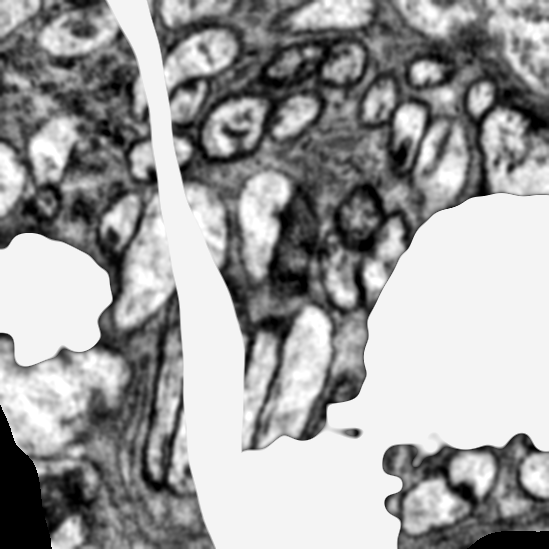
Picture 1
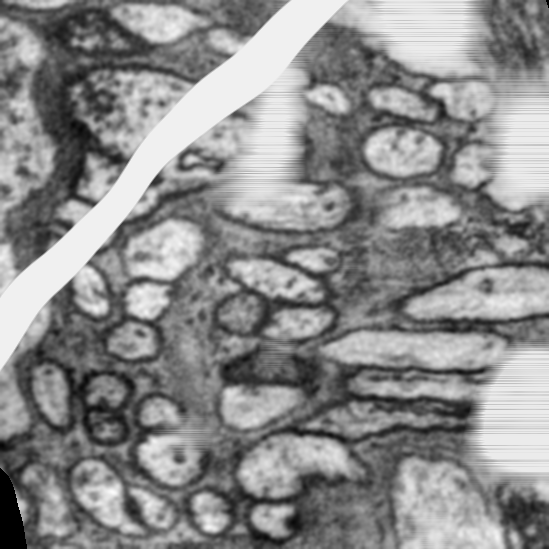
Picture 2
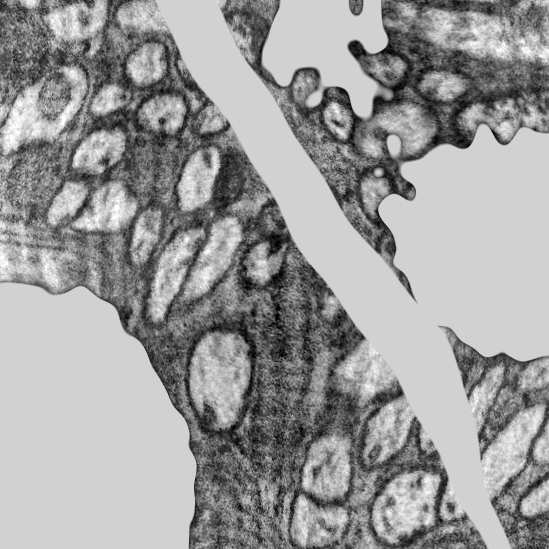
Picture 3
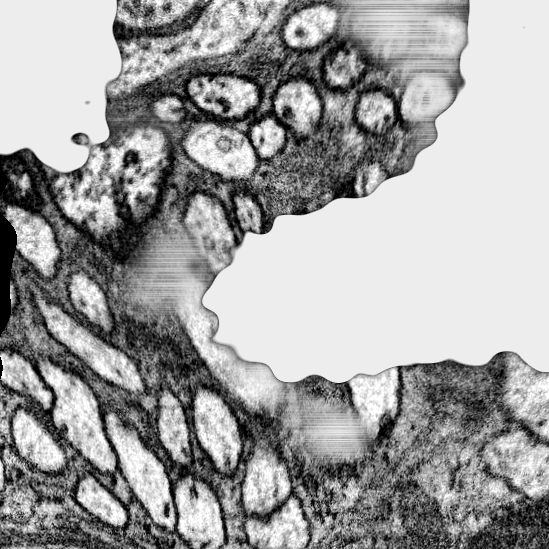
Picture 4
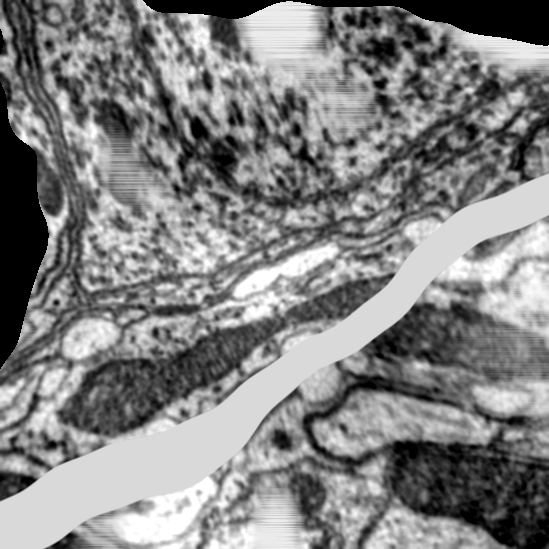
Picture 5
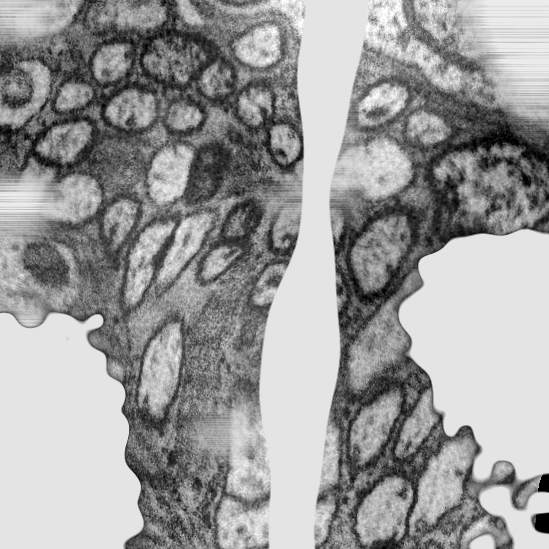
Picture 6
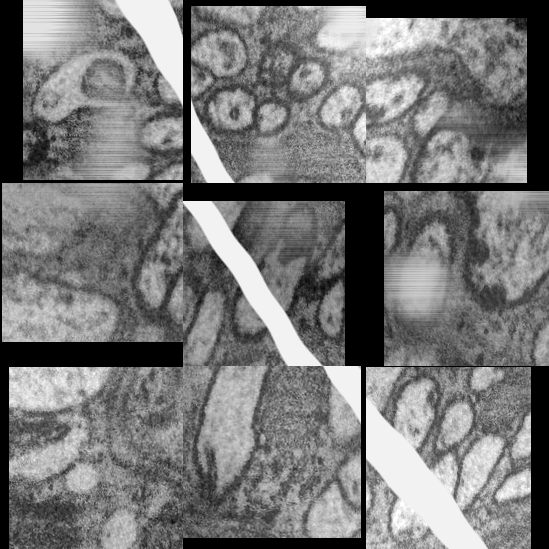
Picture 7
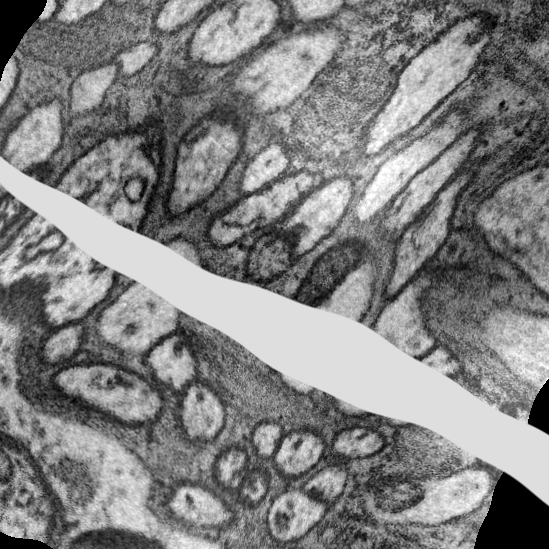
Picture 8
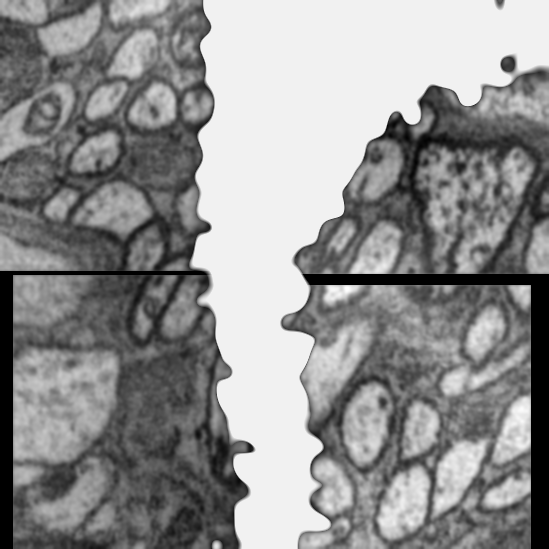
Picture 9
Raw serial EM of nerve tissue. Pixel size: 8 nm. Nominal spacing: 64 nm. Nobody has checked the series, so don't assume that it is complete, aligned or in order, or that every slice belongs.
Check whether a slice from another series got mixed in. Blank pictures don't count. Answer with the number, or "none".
5

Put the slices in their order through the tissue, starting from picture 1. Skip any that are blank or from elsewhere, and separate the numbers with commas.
1, 2, 8, 7, 9, 4, 3, 6

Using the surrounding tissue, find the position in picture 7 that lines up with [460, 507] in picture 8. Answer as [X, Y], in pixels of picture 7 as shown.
[46, 91]

